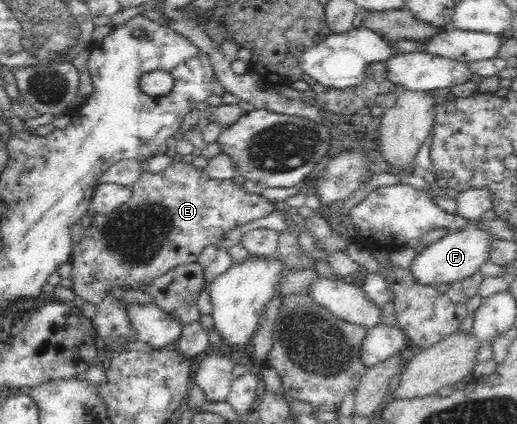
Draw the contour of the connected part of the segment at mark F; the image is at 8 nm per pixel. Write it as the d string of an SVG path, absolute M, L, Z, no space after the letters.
M471 221L456 233L449 232L440 241L430 244L417 253L410 271L419 283L425 285L437 285L437 283L451 283L452 281L461 280L480 271L482 265L490 261L491 245L495 239L491 232L476 221Z

